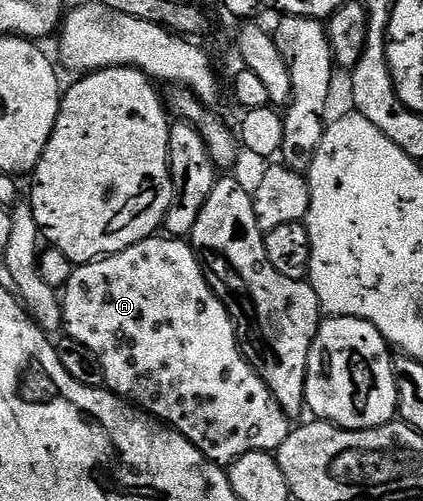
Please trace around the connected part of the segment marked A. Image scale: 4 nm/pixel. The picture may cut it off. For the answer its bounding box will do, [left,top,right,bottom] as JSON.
[63,237,291,465]

